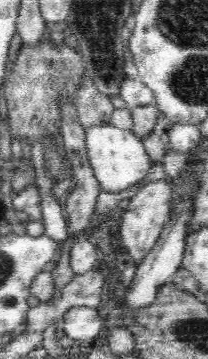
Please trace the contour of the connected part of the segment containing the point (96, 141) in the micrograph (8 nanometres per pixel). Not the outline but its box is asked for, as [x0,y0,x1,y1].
[85,124,151,193]

